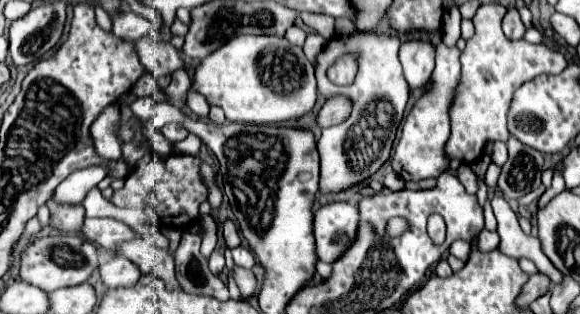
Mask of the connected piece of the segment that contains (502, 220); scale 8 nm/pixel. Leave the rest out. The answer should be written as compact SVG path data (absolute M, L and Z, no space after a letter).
M494 195L492 197L492 209L494 209L494 215L496 215L496 221L498 221L498 235L500 235L500 251L502 253L508 253L512 255L514 259L520 259L520 257L526 257L530 261L534 261L534 265L550 275L552 283L560 283L562 281L562 273L550 263L550 259L542 253L540 249L540 241L538 237L526 237L518 225L518 217L516 213L512 211L512 207L508 205L508 201L504 197L498 197Z

